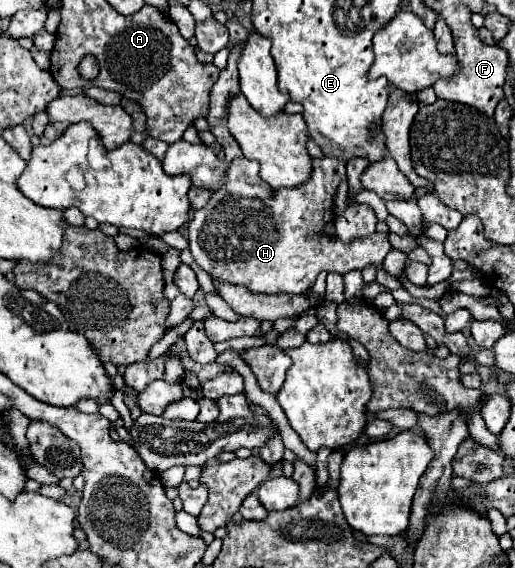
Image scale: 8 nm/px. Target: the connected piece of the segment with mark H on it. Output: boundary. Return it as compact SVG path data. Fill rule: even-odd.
M238 157L228 167L228 183L222 185L208 201L206 207L194 213L188 223L190 253L200 269L210 273L212 279L222 279L226 283L238 283L254 293L276 295L276 293L306 293L320 271L348 273L352 269L362 271L366 265L374 263L382 269L386 253L392 249L388 235L370 235L352 243L340 243L334 233L334 195L340 179L346 177L346 163L334 157L314 159L312 177L294 189L274 191L258 177L258 161Z

